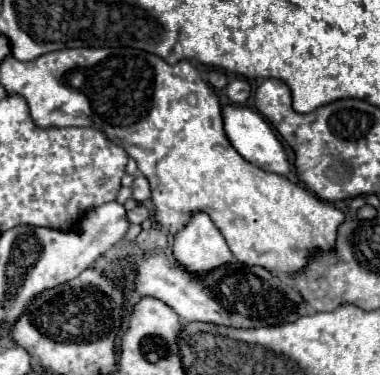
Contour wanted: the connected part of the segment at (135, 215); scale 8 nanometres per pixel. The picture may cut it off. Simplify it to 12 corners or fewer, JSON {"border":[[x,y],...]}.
{"border":[[146,205],[128,211],[130,223],[144,223],[150,217]]}

